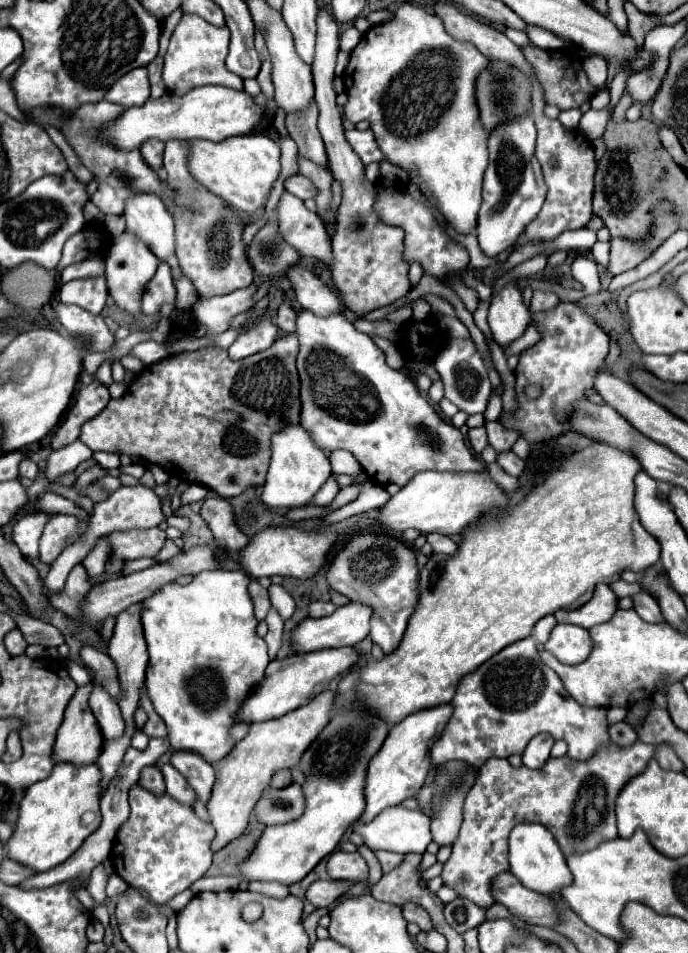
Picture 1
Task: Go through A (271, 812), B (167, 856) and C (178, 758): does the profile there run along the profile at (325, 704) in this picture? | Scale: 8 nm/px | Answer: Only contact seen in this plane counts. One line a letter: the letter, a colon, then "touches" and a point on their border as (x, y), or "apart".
A: touches (257, 801)
B: touches (213, 837)
C: touches (213, 783)

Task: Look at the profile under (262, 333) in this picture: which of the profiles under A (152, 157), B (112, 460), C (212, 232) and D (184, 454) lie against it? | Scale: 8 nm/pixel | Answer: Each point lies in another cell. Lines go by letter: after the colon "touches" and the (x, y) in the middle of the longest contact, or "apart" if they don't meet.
A: apart
B: apart
C: apart
D: touches (253, 353)

